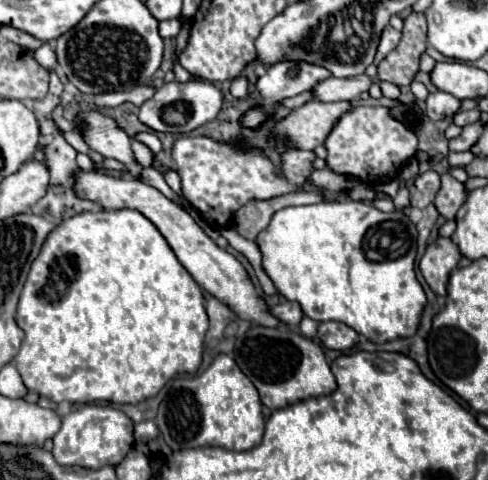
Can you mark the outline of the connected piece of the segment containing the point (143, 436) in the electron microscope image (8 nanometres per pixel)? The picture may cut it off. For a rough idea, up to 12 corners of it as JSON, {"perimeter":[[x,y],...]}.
{"perimeter":[[154,422],[134,425],[135,441],[148,444],[159,435]]}

